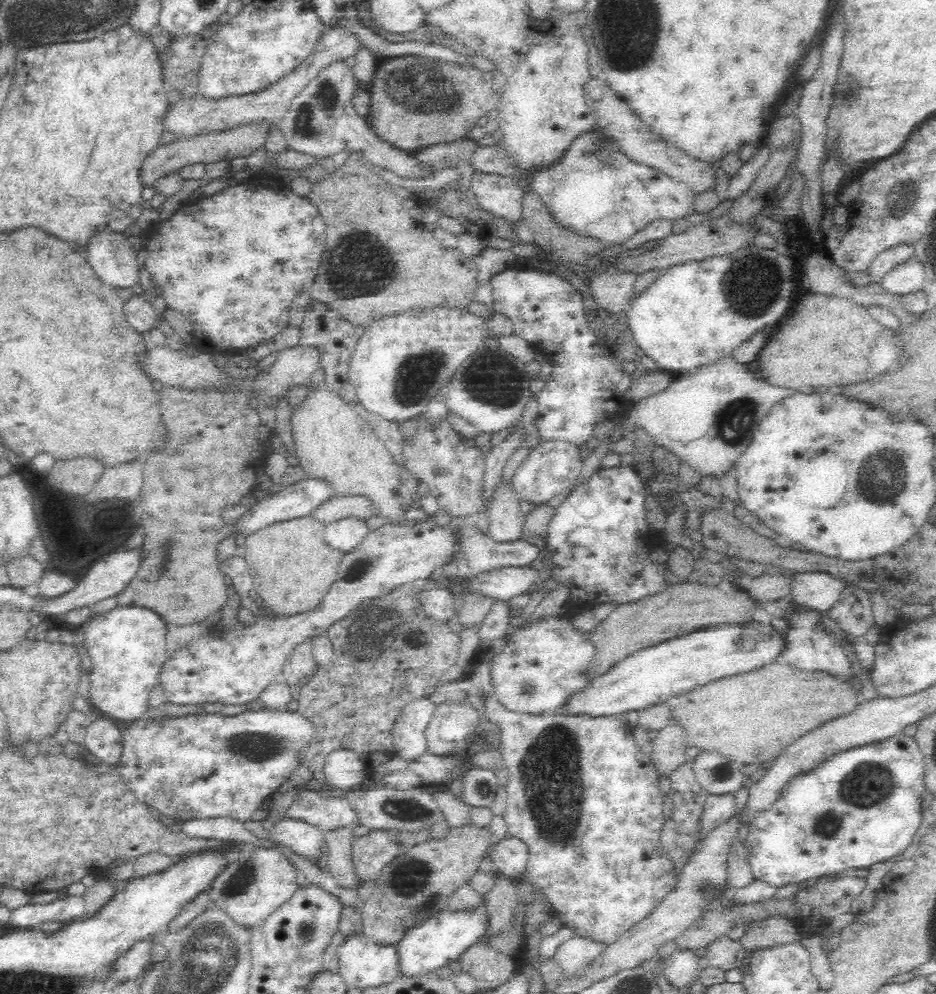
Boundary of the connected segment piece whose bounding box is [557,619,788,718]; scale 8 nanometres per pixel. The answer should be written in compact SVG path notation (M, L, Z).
M750 619L742 624L722 624L708 630L696 630L692 634L632 652L610 670L589 677L584 688L572 692L564 704L560 704L557 714L606 718L619 717L630 711L640 712L664 700L672 702L677 695L700 688L712 680L762 668L786 652L788 636L783 624L780 630L776 630L771 623Z

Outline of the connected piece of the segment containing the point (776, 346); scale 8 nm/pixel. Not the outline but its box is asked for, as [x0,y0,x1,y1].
[756,292,900,390]

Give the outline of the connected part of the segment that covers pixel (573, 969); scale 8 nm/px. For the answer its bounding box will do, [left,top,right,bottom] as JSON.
[553,935,604,974]

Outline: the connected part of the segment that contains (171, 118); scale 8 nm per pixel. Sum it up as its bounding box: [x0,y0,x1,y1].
[166,24,356,137]

